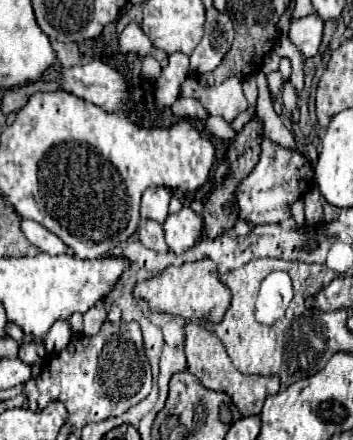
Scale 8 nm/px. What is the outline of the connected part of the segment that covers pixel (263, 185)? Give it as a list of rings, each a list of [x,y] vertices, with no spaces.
[[[264,138],[262,142],[262,156],[256,168],[244,182],[236,188],[236,200],[240,206],[240,218],[246,220],[250,226],[256,224],[274,224],[284,222],[292,216],[290,206],[302,198],[312,187],[314,180],[314,168],[306,156],[282,148],[280,144],[272,142],[270,138]]]

